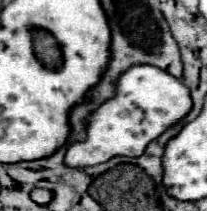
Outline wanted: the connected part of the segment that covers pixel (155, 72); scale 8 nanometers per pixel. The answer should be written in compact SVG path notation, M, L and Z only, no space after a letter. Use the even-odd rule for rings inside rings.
M130 66L116 80L116 94L90 112L86 140L66 148L64 164L86 168L106 162L112 156L140 156L154 138L184 118L190 108L190 92L178 78L156 66Z

